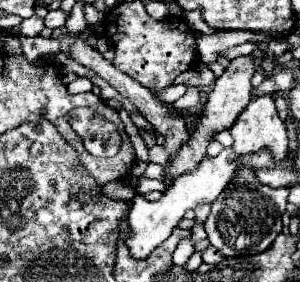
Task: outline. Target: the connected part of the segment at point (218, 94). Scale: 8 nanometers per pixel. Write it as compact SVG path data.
M242 55L242 57L232 59L230 65L224 69L224 73L216 79L214 89L212 89L212 93L210 93L210 97L208 97L208 103L206 103L206 107L204 107L204 113L200 115L200 119L198 119L198 123L196 123L196 131L194 131L192 139L190 139L186 145L182 145L178 157L174 157L174 159L166 165L166 175L168 175L170 181L172 181L174 177L186 173L186 171L192 171L192 169L198 165L198 161L202 161L202 157L206 155L206 147L208 147L208 143L212 141L212 135L214 135L216 131L230 129L230 127L232 127L232 123L236 121L236 117L242 113L242 109L248 105L248 101L250 101L250 97L252 97L252 95L250 95L250 89L252 89L250 79L252 79L252 75L254 75L254 57L252 57L252 55Z

